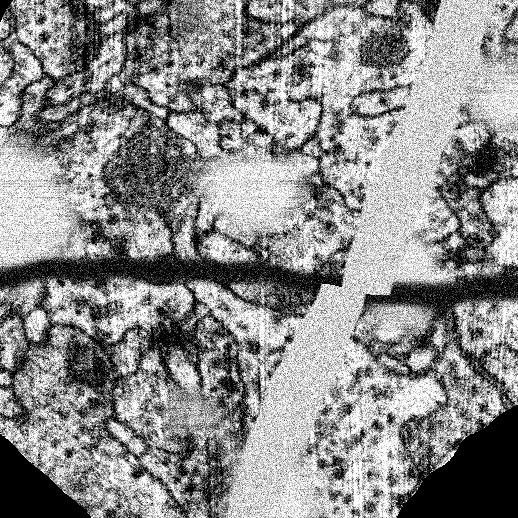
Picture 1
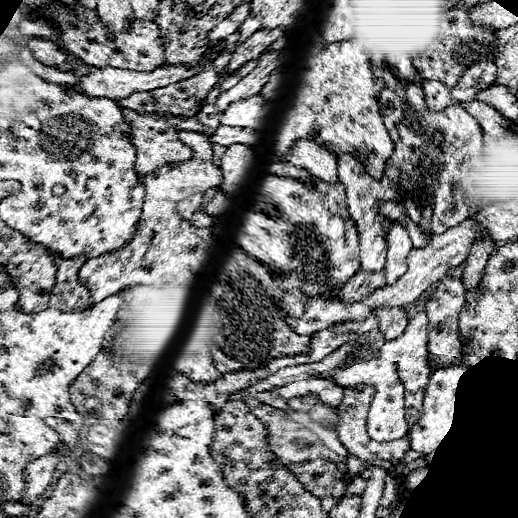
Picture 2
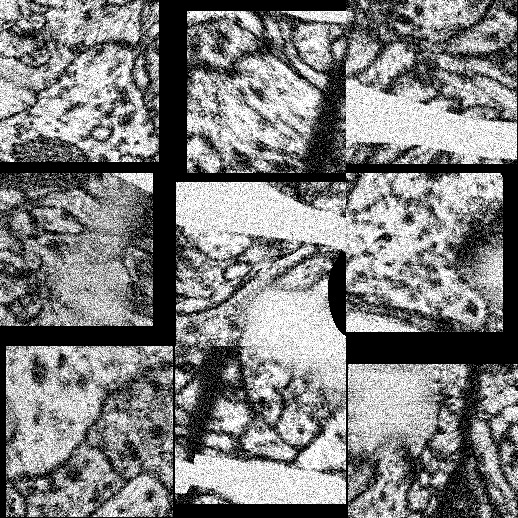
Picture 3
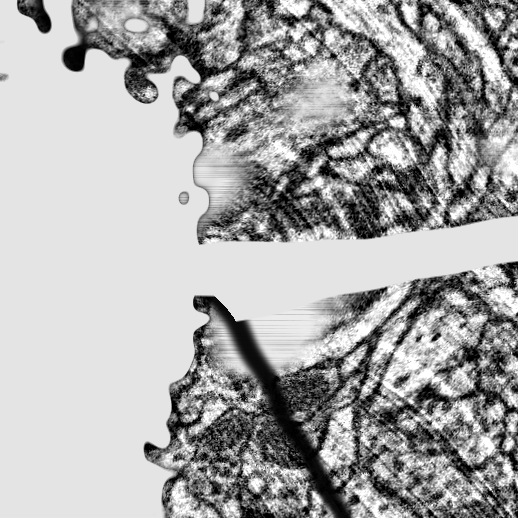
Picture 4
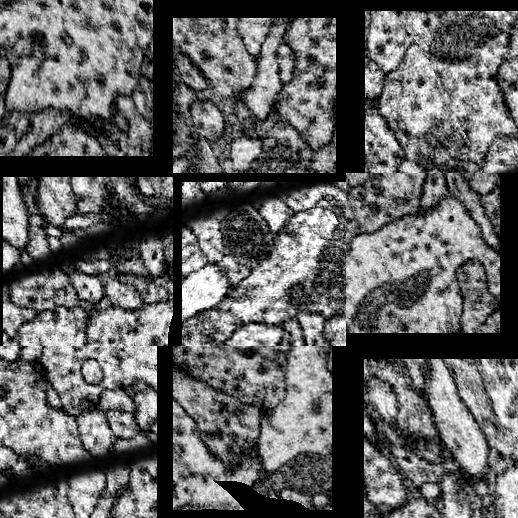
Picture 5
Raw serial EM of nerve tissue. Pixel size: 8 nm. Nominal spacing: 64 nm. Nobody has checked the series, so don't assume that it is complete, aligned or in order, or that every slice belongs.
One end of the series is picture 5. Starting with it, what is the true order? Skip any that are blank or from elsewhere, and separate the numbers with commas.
5, 2, 3, 4, 1

